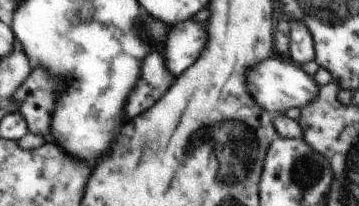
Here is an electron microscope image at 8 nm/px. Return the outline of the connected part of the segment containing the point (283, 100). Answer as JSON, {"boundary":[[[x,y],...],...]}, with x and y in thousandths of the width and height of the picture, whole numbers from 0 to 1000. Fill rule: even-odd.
{"boundary":[[[760,267],[738,286],[738,306],[716,306],[716,325],[699,325],[688,345],[688,422],[705,481],[716,481],[716,500],[763,563],[794,553],[811,519],[838,529],[880,485],[894,417],[880,413],[877,388],[822,301],[805,306],[791,277]]]}

